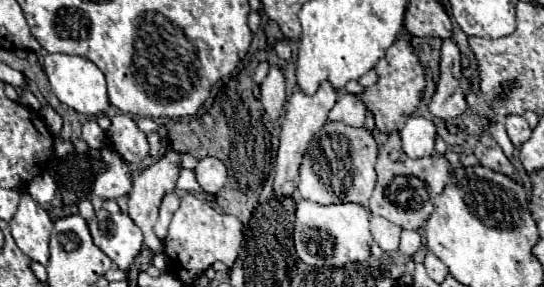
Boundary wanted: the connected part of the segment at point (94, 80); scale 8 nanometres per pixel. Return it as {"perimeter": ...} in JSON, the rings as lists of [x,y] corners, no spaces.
{"perimeter":[[[53,53],[45,57],[43,71],[47,73],[47,79],[51,83],[51,91],[57,95],[57,99],[71,109],[85,113],[85,115],[101,115],[109,109],[107,99],[107,87],[105,87],[105,75],[93,65],[91,61],[77,57],[77,55],[65,55],[65,53]]]}

